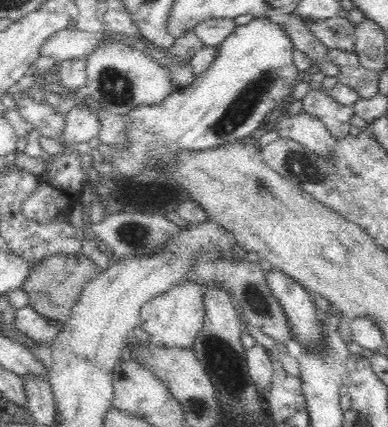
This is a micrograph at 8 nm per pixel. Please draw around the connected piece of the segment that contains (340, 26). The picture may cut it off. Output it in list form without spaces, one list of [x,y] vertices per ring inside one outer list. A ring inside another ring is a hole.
[[[335,16],[329,20],[303,20],[303,24],[317,37],[328,49],[344,50],[355,53],[355,26],[347,18]]]

